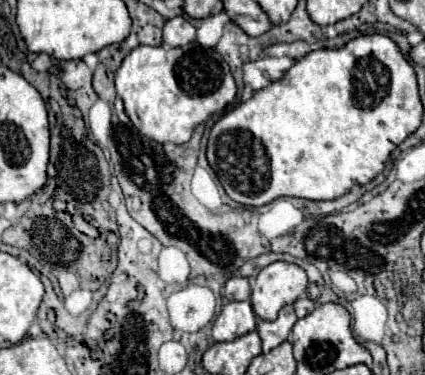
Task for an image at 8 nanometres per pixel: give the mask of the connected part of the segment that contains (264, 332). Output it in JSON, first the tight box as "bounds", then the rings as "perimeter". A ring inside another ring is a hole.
{"bounds":[256,306,298,352],"perimeter":[[[284,306],[274,322],[262,320],[262,322],[258,324],[258,328],[256,328],[256,332],[258,332],[260,338],[262,338],[262,350],[264,350],[264,352],[270,352],[272,348],[276,348],[276,346],[280,346],[282,342],[286,342],[292,326],[296,324],[296,320],[298,320],[298,318],[296,318],[292,306]]]}

